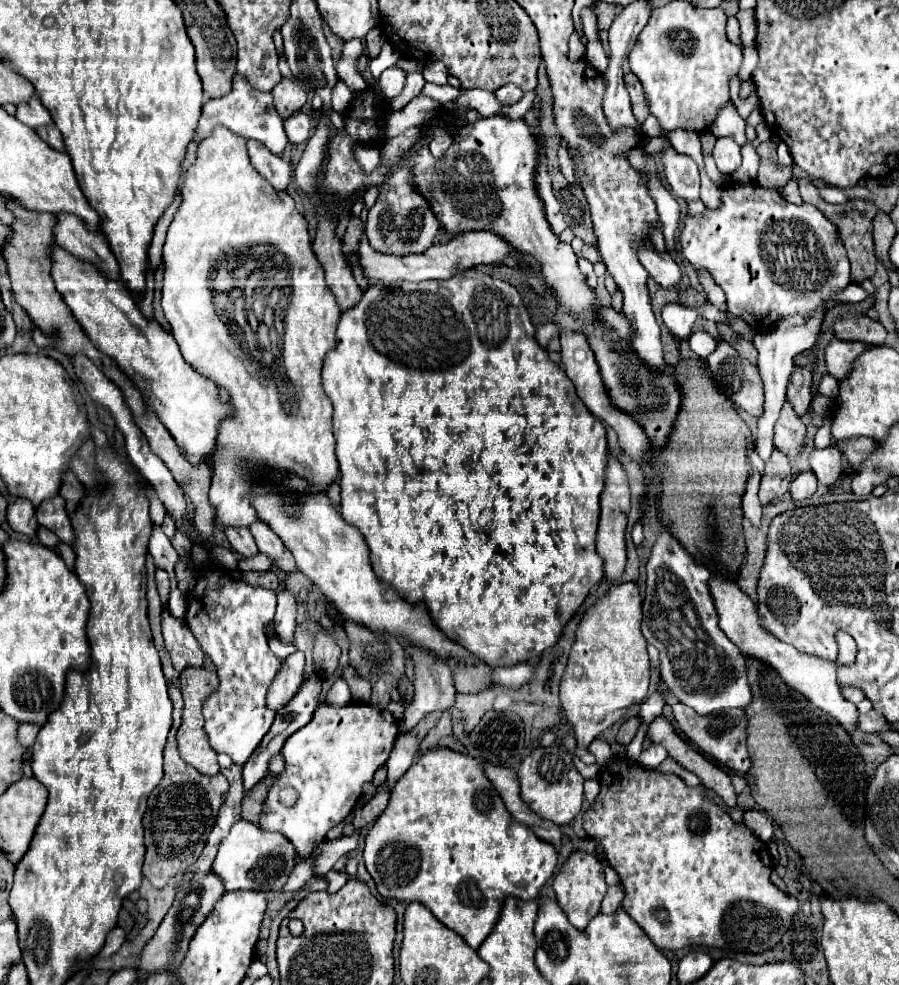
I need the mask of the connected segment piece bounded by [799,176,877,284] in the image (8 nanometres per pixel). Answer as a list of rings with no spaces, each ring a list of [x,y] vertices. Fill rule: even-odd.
[[[801,176],[799,178],[799,190],[801,190],[801,198],[803,202],[809,202],[813,206],[817,206],[829,220],[835,222],[837,230],[839,230],[839,238],[847,250],[847,258],[851,262],[851,278],[855,284],[859,284],[865,278],[871,278],[875,274],[875,266],[877,266],[877,258],[875,258],[875,250],[873,250],[873,216],[877,214],[875,206],[871,202],[865,200],[849,200],[845,204],[827,204],[823,202],[817,194],[815,194],[815,184],[807,178]]]

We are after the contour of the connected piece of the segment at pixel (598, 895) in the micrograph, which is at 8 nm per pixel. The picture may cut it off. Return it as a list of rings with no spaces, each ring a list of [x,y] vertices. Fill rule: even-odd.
[[[573,852],[569,856],[569,860],[563,864],[561,872],[557,874],[553,888],[555,888],[555,894],[557,894],[557,902],[559,902],[561,910],[565,912],[567,920],[577,930],[585,930],[587,924],[591,922],[591,918],[599,914],[599,906],[601,906],[601,900],[603,900],[605,890],[607,890],[605,868],[595,856],[585,854],[585,852]]]

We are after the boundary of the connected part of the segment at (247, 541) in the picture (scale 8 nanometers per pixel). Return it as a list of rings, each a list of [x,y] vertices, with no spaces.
[[[227,526],[227,528],[225,528],[225,536],[227,536],[229,544],[233,546],[233,550],[239,552],[241,556],[245,556],[245,558],[251,558],[251,556],[255,556],[255,554],[259,552],[249,528]]]

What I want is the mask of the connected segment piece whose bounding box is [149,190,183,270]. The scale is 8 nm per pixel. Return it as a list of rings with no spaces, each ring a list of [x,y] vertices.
[[[177,190],[173,202],[169,204],[167,212],[161,216],[161,220],[159,220],[159,224],[157,224],[157,230],[155,230],[155,236],[153,236],[153,242],[151,242],[151,248],[149,248],[149,260],[151,260],[151,268],[153,268],[153,270],[155,270],[155,268],[159,266],[159,262],[161,262],[161,250],[163,250],[165,234],[167,234],[167,228],[169,228],[173,216],[175,216],[175,212],[179,210],[181,202],[183,202],[183,198],[181,198],[181,190]]]

